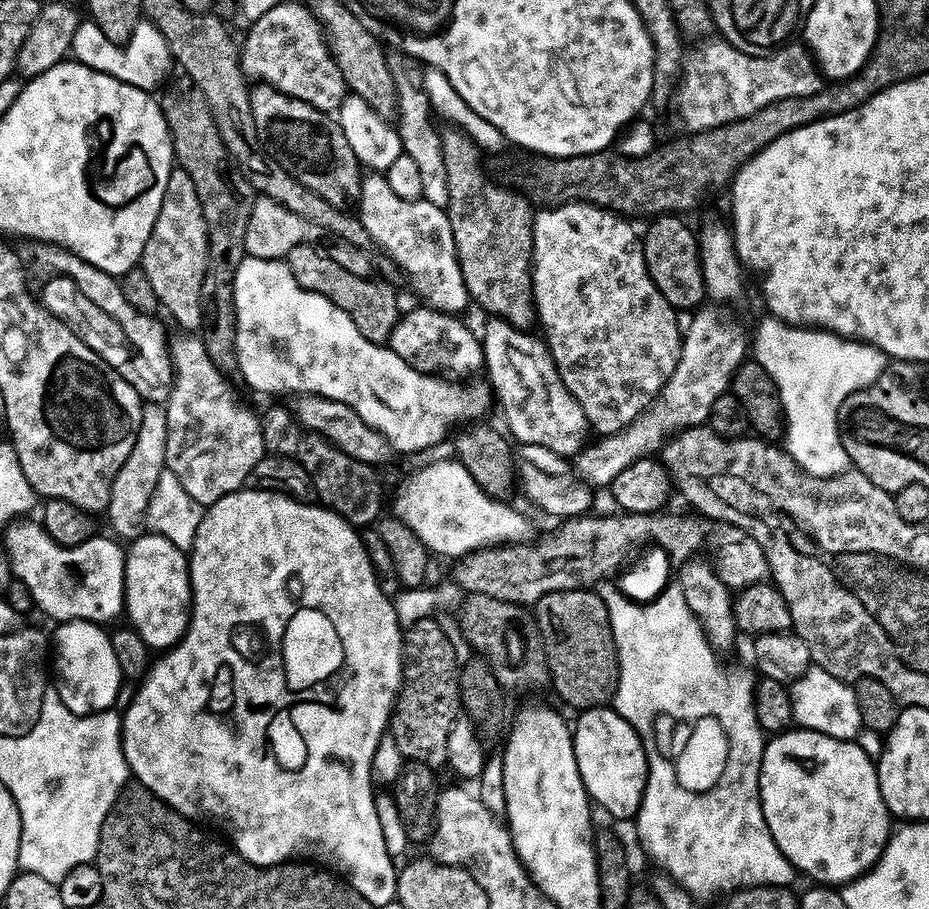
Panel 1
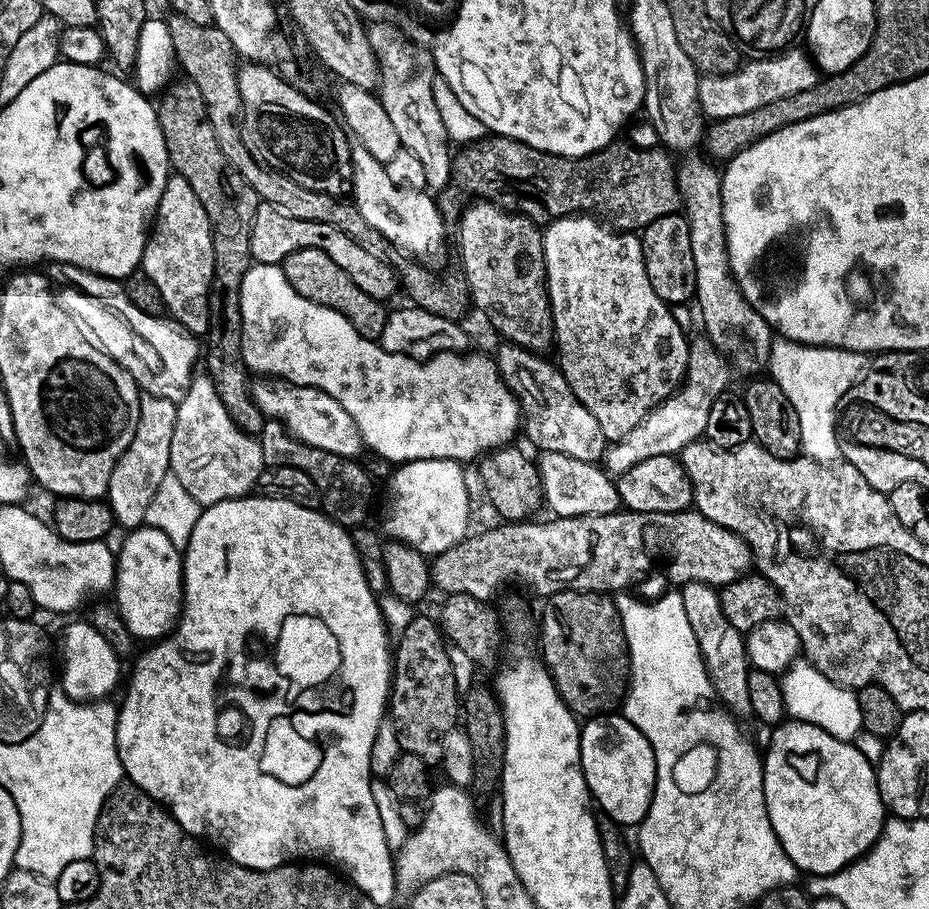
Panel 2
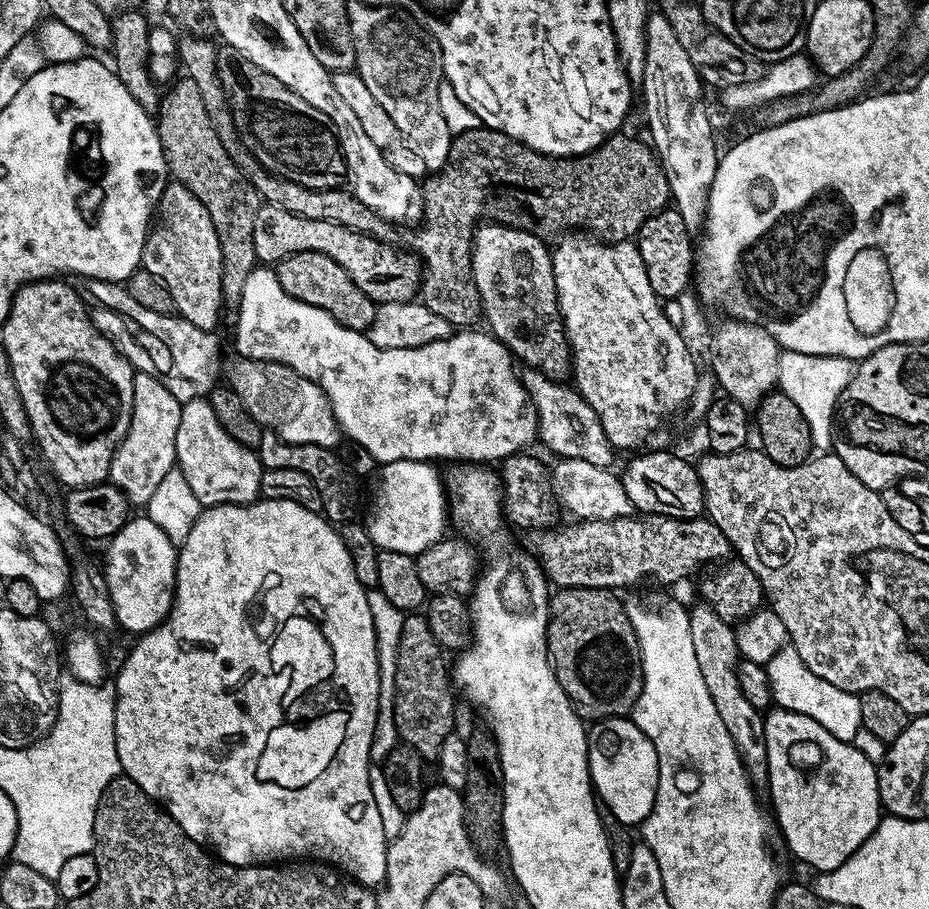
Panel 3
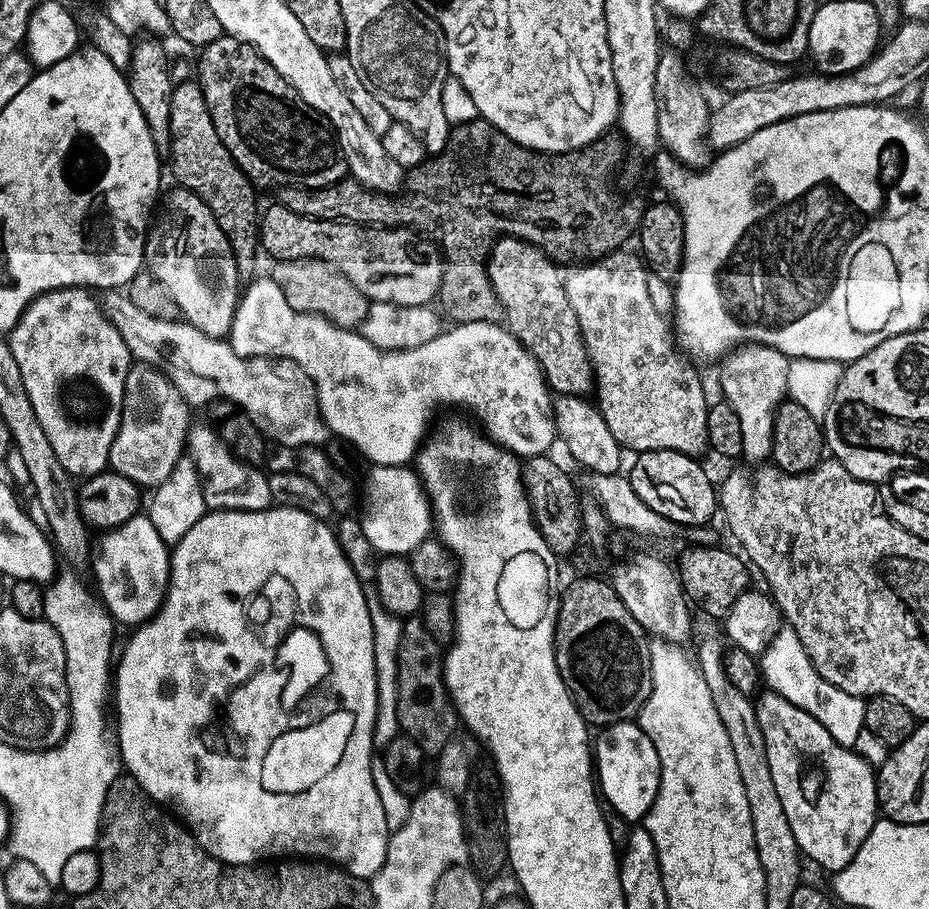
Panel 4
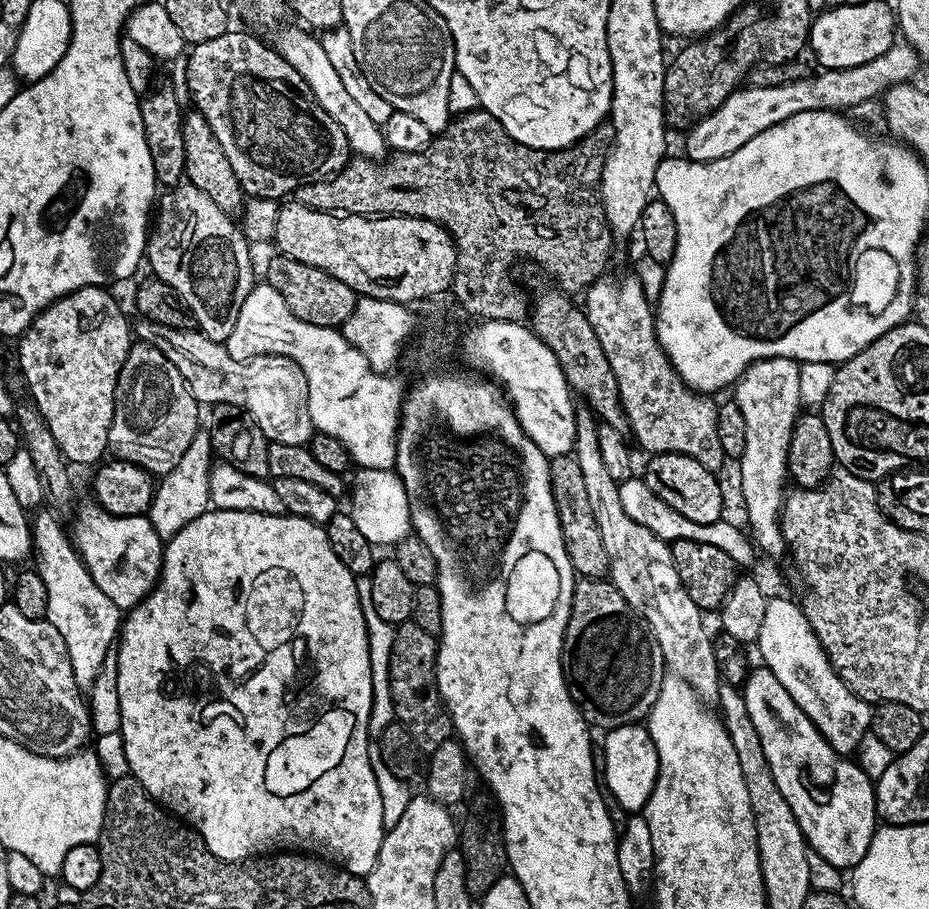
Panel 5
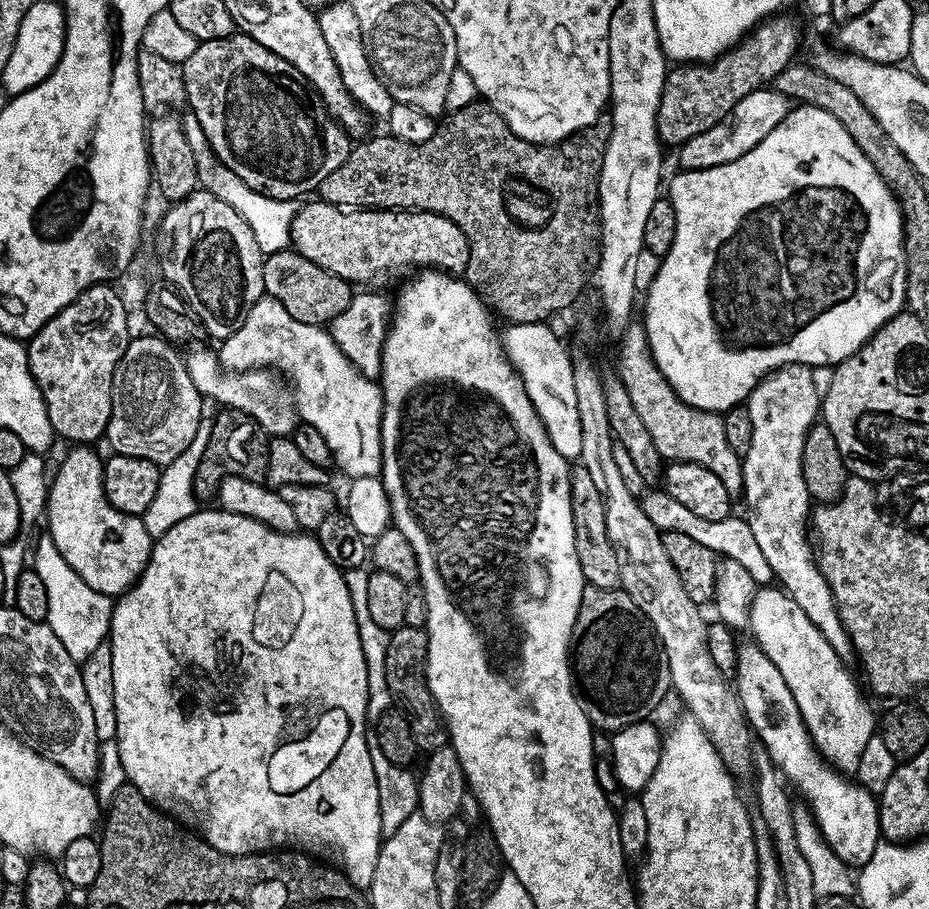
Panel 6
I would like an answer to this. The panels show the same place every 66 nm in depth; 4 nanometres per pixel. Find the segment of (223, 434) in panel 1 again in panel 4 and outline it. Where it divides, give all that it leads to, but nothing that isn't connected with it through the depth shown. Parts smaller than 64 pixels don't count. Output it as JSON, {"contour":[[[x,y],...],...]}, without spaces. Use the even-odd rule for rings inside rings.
{"contour":[[[193,423],[188,429],[186,448],[202,477],[204,503],[209,509],[222,512],[261,512],[264,508],[273,507],[268,476],[257,465],[239,460],[232,449],[221,440],[220,433],[211,423]]]}

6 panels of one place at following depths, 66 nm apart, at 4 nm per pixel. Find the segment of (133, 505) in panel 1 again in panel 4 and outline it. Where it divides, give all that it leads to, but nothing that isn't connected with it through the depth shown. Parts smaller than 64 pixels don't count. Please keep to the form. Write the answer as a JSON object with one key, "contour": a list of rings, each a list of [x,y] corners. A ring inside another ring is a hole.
{"contour":[[[133,363],[126,374],[124,409],[120,415],[118,434],[110,446],[108,468],[130,478],[144,490],[155,490],[170,470],[185,455],[188,443],[190,405],[174,386],[172,379],[154,365]]]}

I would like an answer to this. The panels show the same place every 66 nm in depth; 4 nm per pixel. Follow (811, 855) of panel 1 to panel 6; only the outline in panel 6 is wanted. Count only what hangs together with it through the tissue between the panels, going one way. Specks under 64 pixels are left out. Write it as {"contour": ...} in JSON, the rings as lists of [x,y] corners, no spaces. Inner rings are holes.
{"contour":[[[755,642],[740,644],[734,691],[740,699],[744,717],[748,719],[749,729],[755,739],[760,740],[759,743],[768,751],[768,757],[779,768],[785,781],[800,791],[801,798],[805,800],[801,801],[811,812],[830,850],[834,850],[834,854],[849,869],[863,868],[882,843],[877,797],[855,779],[837,772],[821,756],[804,725],[802,714],[794,702],[794,694],[790,694],[790,686],[786,686],[786,678],[782,678],[778,666],[766,658],[760,645]]]}

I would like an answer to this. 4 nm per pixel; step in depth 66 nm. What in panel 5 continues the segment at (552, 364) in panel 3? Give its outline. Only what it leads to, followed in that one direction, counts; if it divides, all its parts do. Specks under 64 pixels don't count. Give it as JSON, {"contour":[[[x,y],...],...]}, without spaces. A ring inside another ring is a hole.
{"contour":[[[559,290],[544,292],[537,298],[536,304],[530,308],[530,327],[536,336],[550,350],[554,350],[554,358],[558,358],[558,366],[562,366],[562,374],[566,378],[569,389],[577,397],[582,396],[587,407],[603,423],[622,433],[629,431],[628,419],[618,394],[618,384],[610,364],[606,362],[606,354],[598,342],[598,334],[594,334],[594,326],[590,326],[587,316],[579,307],[571,304],[569,297]]]}

